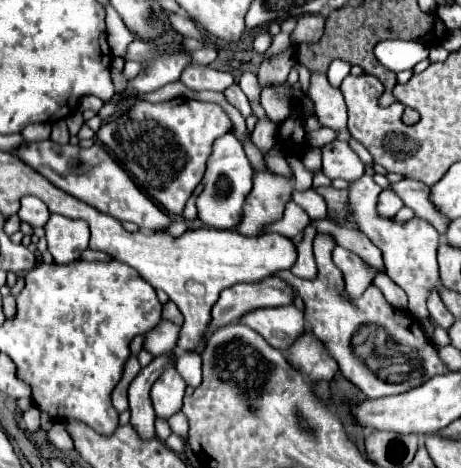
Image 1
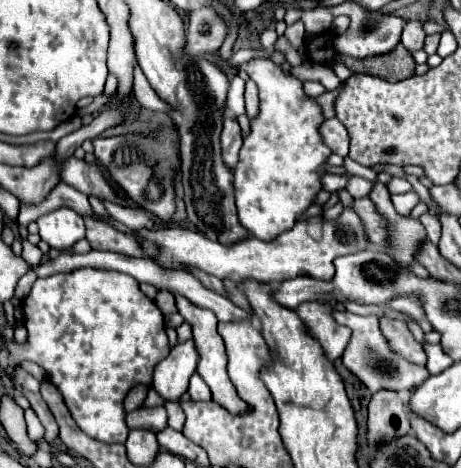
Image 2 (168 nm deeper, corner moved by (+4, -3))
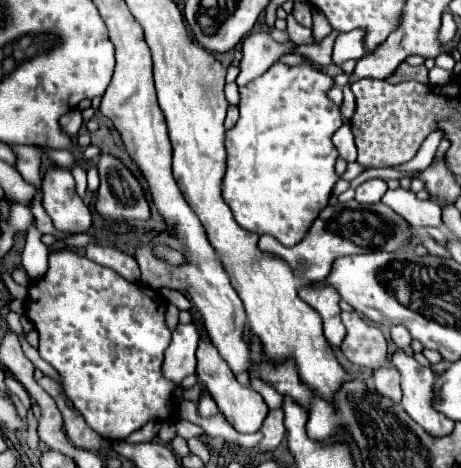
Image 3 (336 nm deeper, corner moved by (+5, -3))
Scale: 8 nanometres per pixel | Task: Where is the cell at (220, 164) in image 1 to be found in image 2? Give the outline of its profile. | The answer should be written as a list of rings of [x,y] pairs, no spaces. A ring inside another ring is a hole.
[[[225,118],[223,122],[223,132],[221,132],[221,154],[223,162],[231,166],[229,170],[235,170],[239,162],[239,150],[241,150],[243,138],[241,138],[241,128],[235,118]]]

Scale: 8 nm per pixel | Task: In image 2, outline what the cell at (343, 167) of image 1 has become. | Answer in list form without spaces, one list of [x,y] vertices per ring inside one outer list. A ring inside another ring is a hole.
[[[343,174],[347,178],[347,192],[353,196],[353,198],[361,198],[361,196],[367,196],[371,192],[371,186],[373,182],[361,178],[361,176],[353,176],[353,174]]]

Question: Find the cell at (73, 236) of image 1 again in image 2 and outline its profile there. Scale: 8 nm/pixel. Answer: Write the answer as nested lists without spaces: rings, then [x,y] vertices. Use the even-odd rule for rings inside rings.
[[[71,208],[53,210],[37,218],[39,236],[55,250],[69,250],[75,242],[85,238],[85,224],[81,214]]]

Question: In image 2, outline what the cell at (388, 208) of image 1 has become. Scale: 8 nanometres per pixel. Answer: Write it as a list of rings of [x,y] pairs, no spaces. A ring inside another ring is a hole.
[[[407,192],[407,194],[393,194],[391,196],[391,202],[393,202],[393,206],[395,206],[395,210],[399,212],[399,214],[409,214],[411,212],[411,208],[419,202],[419,196],[415,194],[415,192]]]

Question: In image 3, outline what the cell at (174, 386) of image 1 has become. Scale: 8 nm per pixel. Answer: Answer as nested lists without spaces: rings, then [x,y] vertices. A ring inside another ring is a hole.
[[[178,324],[172,332],[172,342],[166,348],[164,358],[164,376],[176,384],[180,384],[188,374],[196,372],[196,348],[200,342],[200,334],[196,324]]]

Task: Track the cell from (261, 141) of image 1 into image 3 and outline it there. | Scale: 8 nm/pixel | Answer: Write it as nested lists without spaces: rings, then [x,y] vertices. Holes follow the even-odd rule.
[[[250,32],[248,38],[242,42],[242,60],[240,60],[240,74],[236,78],[238,86],[246,86],[250,80],[264,74],[282,54],[290,54],[294,48],[292,42],[280,44],[272,40],[270,32]]]

